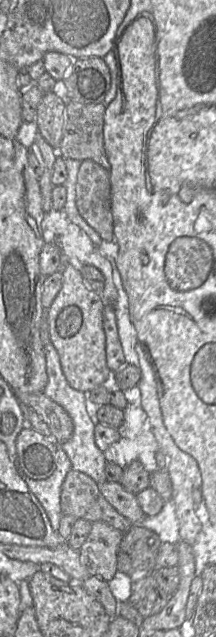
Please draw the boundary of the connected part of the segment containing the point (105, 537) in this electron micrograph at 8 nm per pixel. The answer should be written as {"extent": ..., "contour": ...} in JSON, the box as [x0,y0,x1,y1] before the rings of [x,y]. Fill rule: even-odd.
{"extent":[79,521,123,582],"contour":[[[103,521],[91,522],[91,531],[79,553],[91,577],[106,582],[112,580],[117,569],[117,552],[123,534]]]}

